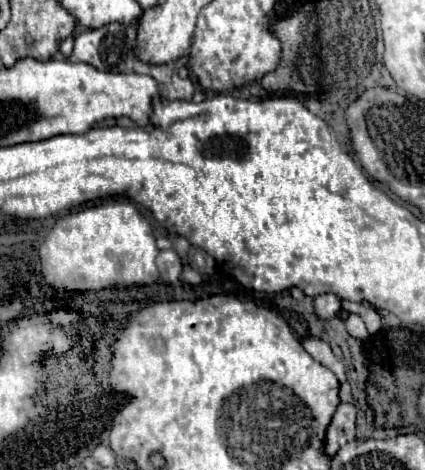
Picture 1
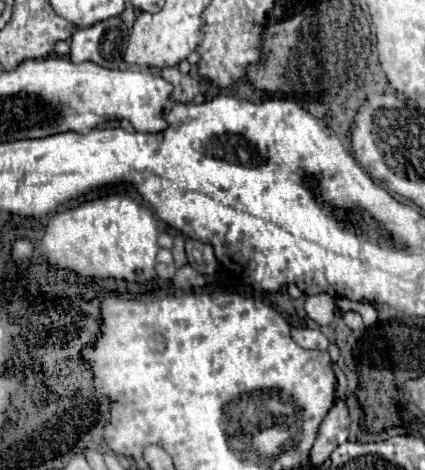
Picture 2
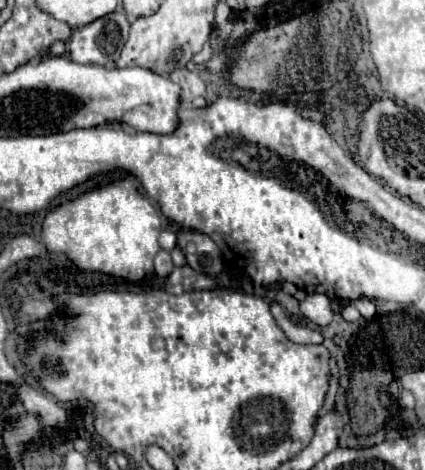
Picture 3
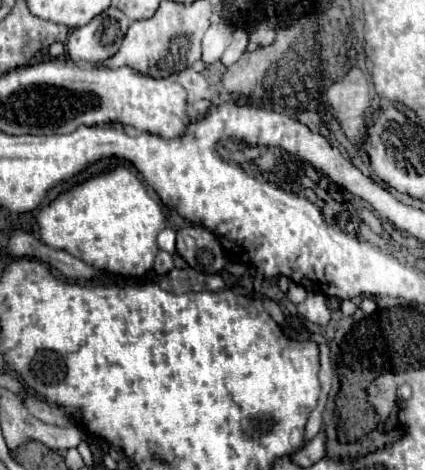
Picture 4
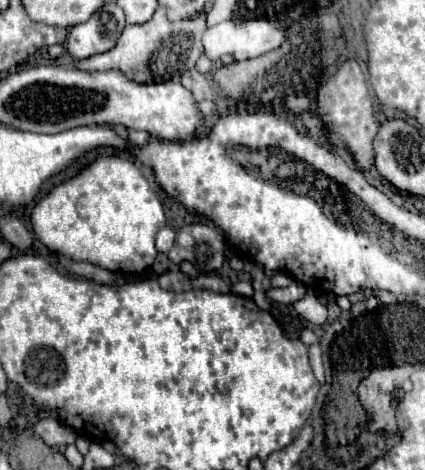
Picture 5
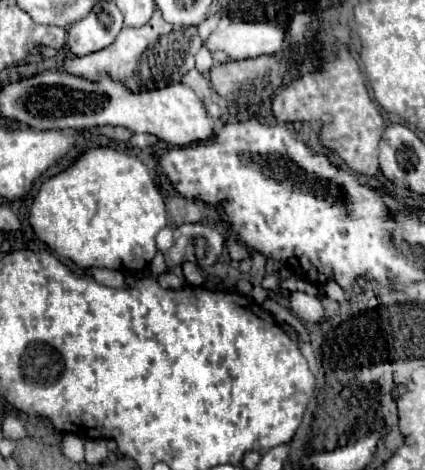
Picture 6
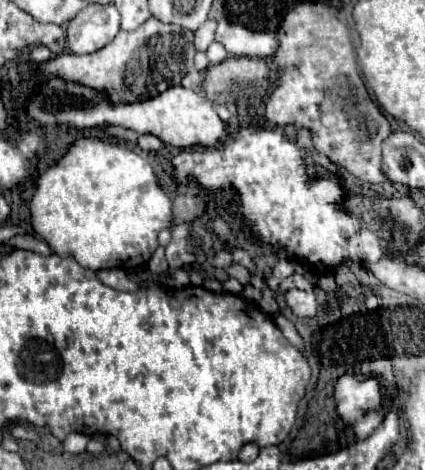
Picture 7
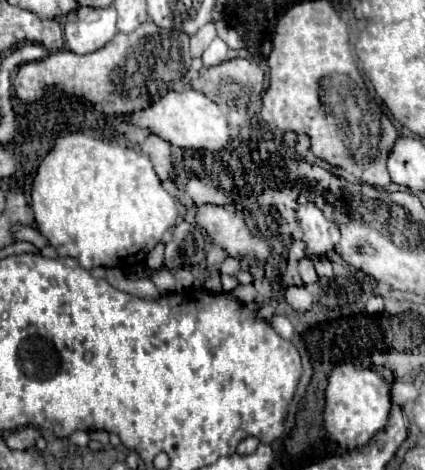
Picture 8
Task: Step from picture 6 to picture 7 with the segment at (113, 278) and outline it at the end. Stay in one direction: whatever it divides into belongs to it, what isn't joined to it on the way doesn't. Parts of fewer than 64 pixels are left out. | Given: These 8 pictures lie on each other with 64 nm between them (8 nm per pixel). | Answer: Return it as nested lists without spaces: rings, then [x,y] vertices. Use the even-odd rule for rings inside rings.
[[[112,268],[112,270],[98,270],[96,272],[98,280],[110,288],[116,288],[116,290],[126,290],[126,292],[134,292],[138,286],[134,282],[130,282],[126,276],[124,276],[124,270],[118,270],[118,268]]]

